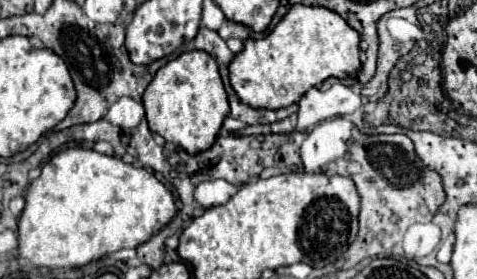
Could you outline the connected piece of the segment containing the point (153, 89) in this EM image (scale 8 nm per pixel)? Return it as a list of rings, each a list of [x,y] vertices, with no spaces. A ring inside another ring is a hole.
[[[200,50],[184,52],[166,66],[162,66],[154,80],[148,84],[142,104],[146,108],[146,120],[154,134],[160,134],[166,142],[186,150],[188,154],[210,148],[228,116],[228,96],[222,86],[216,60]]]

